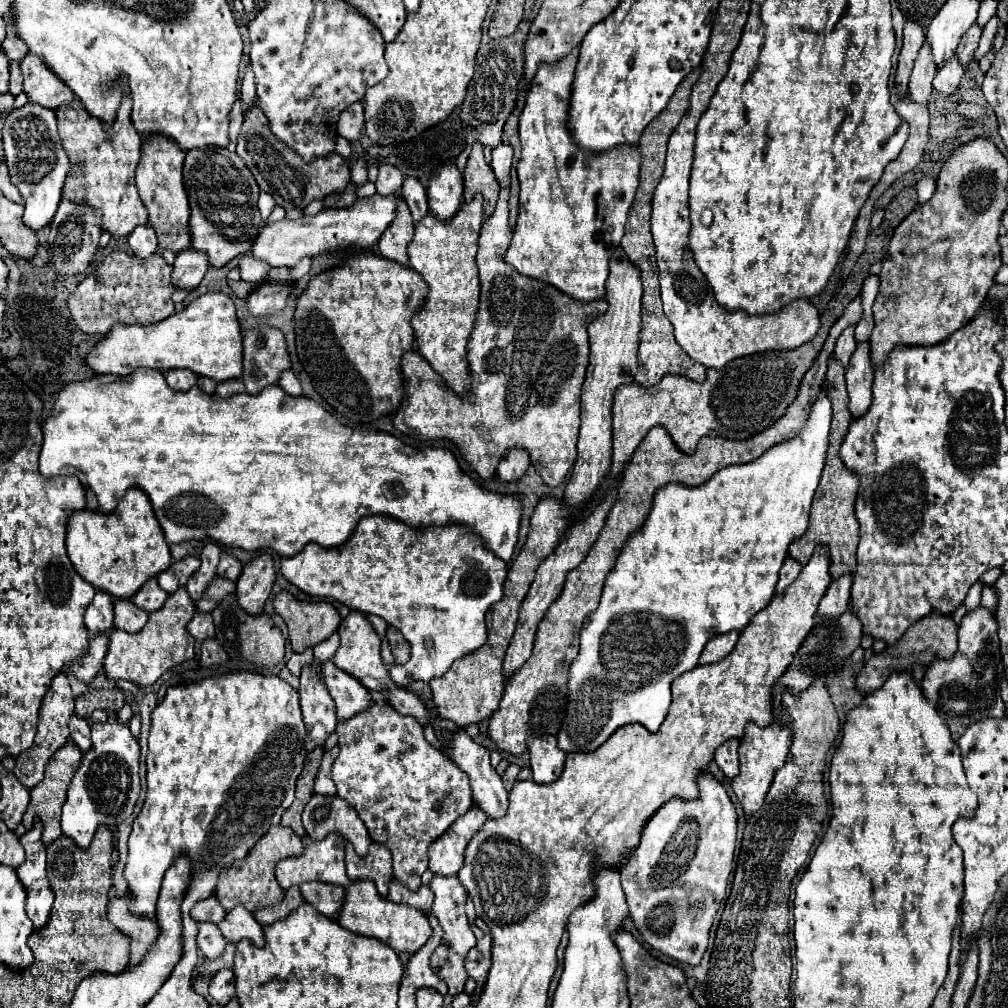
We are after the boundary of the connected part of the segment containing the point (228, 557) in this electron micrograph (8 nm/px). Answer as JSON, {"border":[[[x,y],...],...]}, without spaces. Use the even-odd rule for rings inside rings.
{"border":[[[222,552],[222,554],[220,554],[218,572],[220,572],[220,576],[236,582],[238,576],[240,576],[240,572],[242,572],[242,562],[240,562],[236,556],[232,556],[232,554],[228,554],[228,552]]]}

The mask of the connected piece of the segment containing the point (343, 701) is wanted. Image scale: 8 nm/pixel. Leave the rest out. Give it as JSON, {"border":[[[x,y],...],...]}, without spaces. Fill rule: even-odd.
{"border":[[[328,660],[322,666],[322,670],[324,670],[324,682],[336,702],[338,720],[348,720],[354,714],[364,712],[372,706],[374,700],[370,696],[370,690],[366,690],[364,684],[360,684],[360,680],[344,674],[340,668],[332,664],[332,660]]]}

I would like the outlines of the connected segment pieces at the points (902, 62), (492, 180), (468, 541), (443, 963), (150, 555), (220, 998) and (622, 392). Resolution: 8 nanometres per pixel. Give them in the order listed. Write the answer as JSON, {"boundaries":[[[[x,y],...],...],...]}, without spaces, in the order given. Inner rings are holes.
{"boundaries":[[[[908,20],[904,26],[904,42],[902,42],[902,50],[898,56],[898,70],[896,70],[896,90],[900,96],[904,96],[908,90],[910,72],[922,42],[924,42],[924,28],[918,22]]],[[[474,144],[472,152],[468,156],[468,164],[462,172],[464,176],[464,200],[472,200],[476,192],[482,192],[484,196],[484,214],[490,216],[496,208],[498,200],[498,180],[484,160],[482,154],[482,144]]],[[[368,516],[358,522],[346,548],[320,548],[310,542],[302,552],[292,558],[282,558],[282,574],[296,584],[302,592],[318,598],[334,598],[352,610],[364,614],[376,614],[388,624],[398,628],[412,644],[410,660],[404,666],[392,666],[390,676],[398,684],[410,684],[414,680],[430,682],[430,678],[448,672],[454,660],[460,660],[468,652],[478,650],[486,642],[486,610],[504,596],[506,562],[500,560],[482,540],[466,526],[432,526],[412,528],[400,520],[388,516]]],[[[436,874],[430,882],[430,888],[434,892],[434,904],[432,904],[432,914],[438,918],[442,930],[444,930],[444,938],[440,942],[440,946],[434,950],[434,954],[430,956],[430,964],[432,964],[432,970],[436,972],[436,976],[440,976],[440,980],[446,982],[448,986],[448,994],[450,998],[458,996],[462,990],[464,990],[464,984],[466,984],[466,970],[464,970],[464,964],[462,964],[462,958],[468,954],[470,948],[476,946],[476,936],[466,920],[466,914],[464,914],[464,908],[466,908],[466,890],[464,886],[460,884],[458,876],[440,876]]],[[[128,488],[124,498],[120,500],[120,504],[116,506],[116,510],[110,514],[100,512],[100,510],[94,512],[88,508],[72,512],[68,516],[68,528],[66,528],[66,550],[68,550],[68,556],[70,556],[76,572],[86,582],[90,582],[96,590],[108,592],[114,598],[134,596],[148,578],[158,576],[162,570],[166,570],[172,564],[172,556],[170,556],[168,542],[164,538],[164,532],[152,512],[152,504],[150,504],[148,496],[144,496],[144,492],[140,492],[140,488]]],[[[232,970],[216,972],[214,978],[210,980],[208,992],[220,1006],[226,1006],[234,998],[234,974],[232,974]]],[[[852,272],[844,278],[842,286],[836,288],[832,300],[828,302],[826,310],[820,316],[820,330],[818,334],[794,348],[794,350],[780,350],[780,352],[762,352],[744,358],[736,358],[720,370],[708,368],[704,382],[692,382],[684,376],[664,376],[656,386],[642,388],[640,384],[626,384],[616,390],[614,396],[614,458],[610,476],[616,478],[624,464],[632,458],[634,448],[644,440],[648,430],[656,424],[662,424],[676,446],[686,452],[694,454],[696,444],[702,436],[722,436],[732,440],[748,440],[754,434],[766,430],[776,420],[786,414],[786,408],[792,404],[794,396],[798,394],[800,380],[812,366],[814,358],[824,346],[830,326],[842,316],[844,308],[850,304],[852,298],[860,294],[862,276]]]]}

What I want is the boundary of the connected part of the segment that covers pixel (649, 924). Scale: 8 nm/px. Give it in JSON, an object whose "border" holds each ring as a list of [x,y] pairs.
{"border":[[[702,772],[696,784],[698,798],[672,798],[660,806],[644,824],[640,844],[620,864],[622,890],[640,936],[654,950],[692,966],[698,966],[706,952],[710,926],[726,896],[738,820],[724,786],[710,772]]]}

